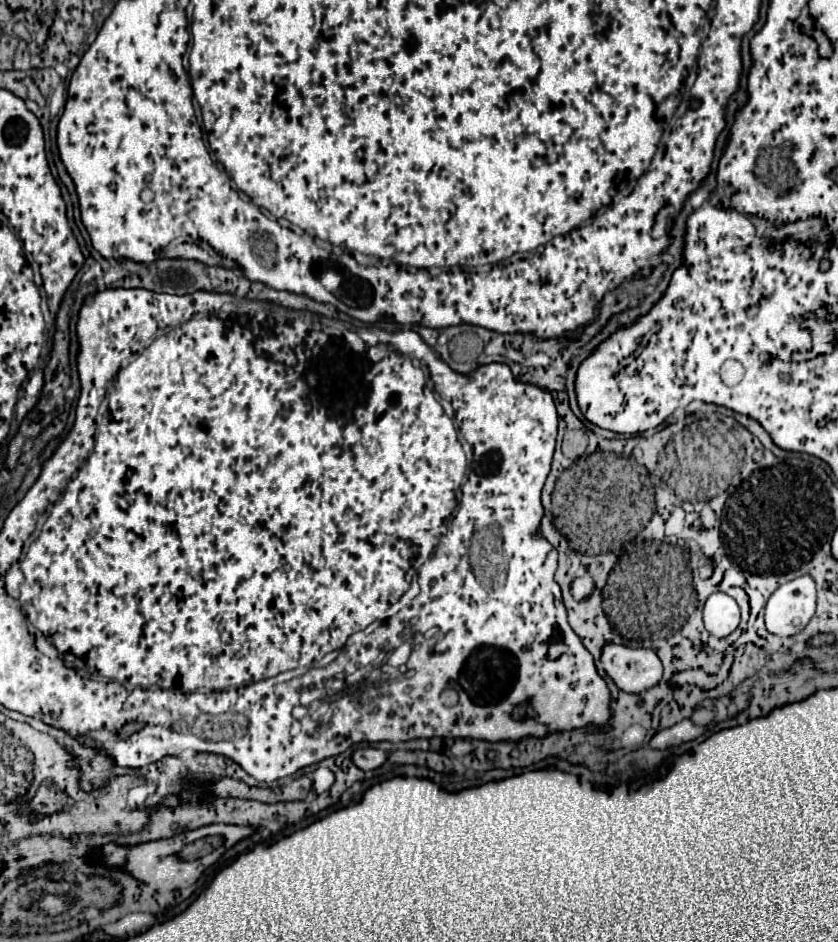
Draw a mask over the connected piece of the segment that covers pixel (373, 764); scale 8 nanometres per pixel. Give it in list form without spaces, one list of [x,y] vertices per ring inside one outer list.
[[[364,747],[364,749],[358,749],[354,755],[352,755],[352,761],[354,765],[358,765],[360,769],[378,769],[380,765],[386,763],[386,753],[382,749],[374,749],[374,747]]]

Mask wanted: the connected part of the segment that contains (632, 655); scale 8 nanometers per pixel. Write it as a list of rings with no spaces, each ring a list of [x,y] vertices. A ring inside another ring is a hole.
[[[606,645],[602,665],[614,683],[626,693],[642,693],[662,679],[662,661],[650,649]]]

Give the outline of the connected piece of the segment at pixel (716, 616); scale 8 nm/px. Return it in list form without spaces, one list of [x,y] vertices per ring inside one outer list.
[[[712,593],[704,605],[704,627],[714,637],[726,637],[740,625],[738,603],[726,593]]]

